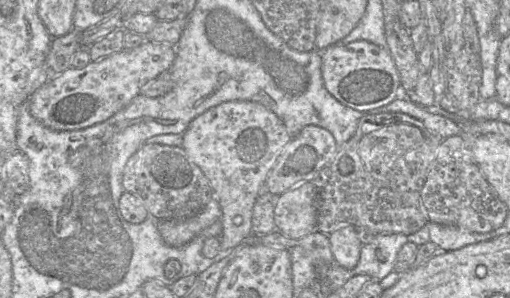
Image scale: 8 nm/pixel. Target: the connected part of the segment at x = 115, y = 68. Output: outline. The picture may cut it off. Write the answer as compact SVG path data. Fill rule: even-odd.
M145 39L138 47L91 61L83 68L69 67L36 90L29 98L31 115L54 131L74 131L102 123L141 94L142 87L167 71L176 57L176 46Z

